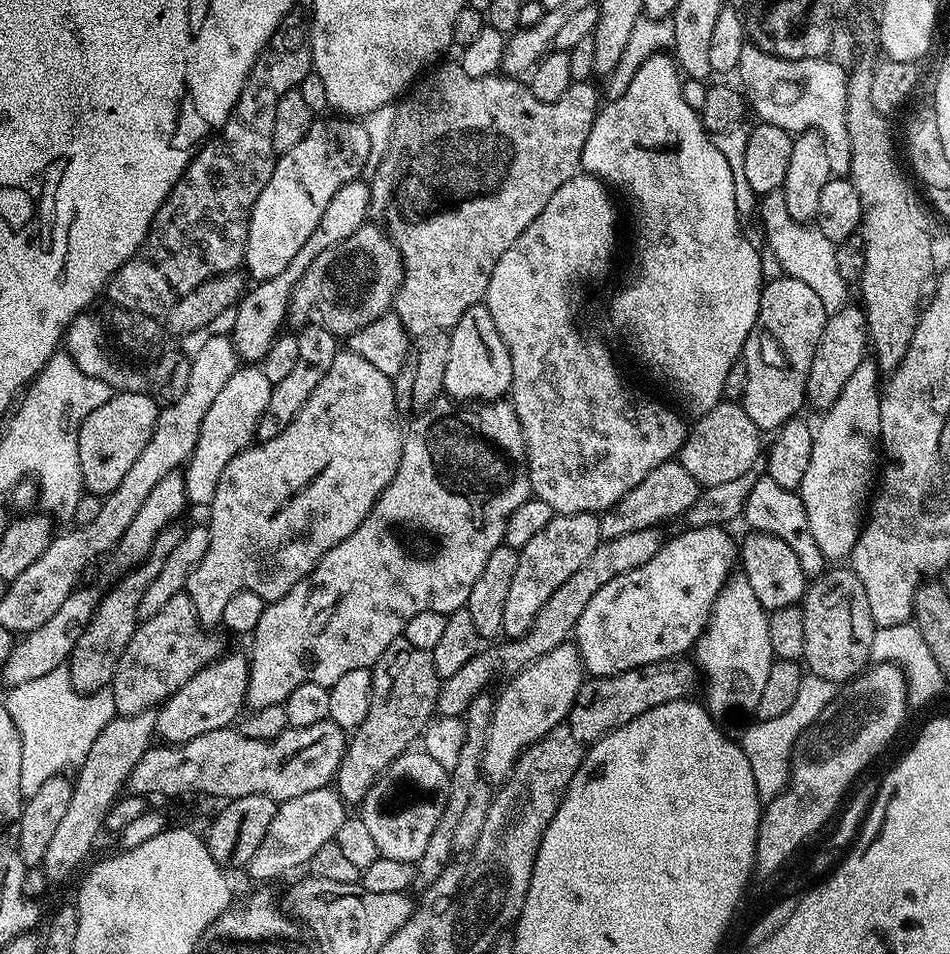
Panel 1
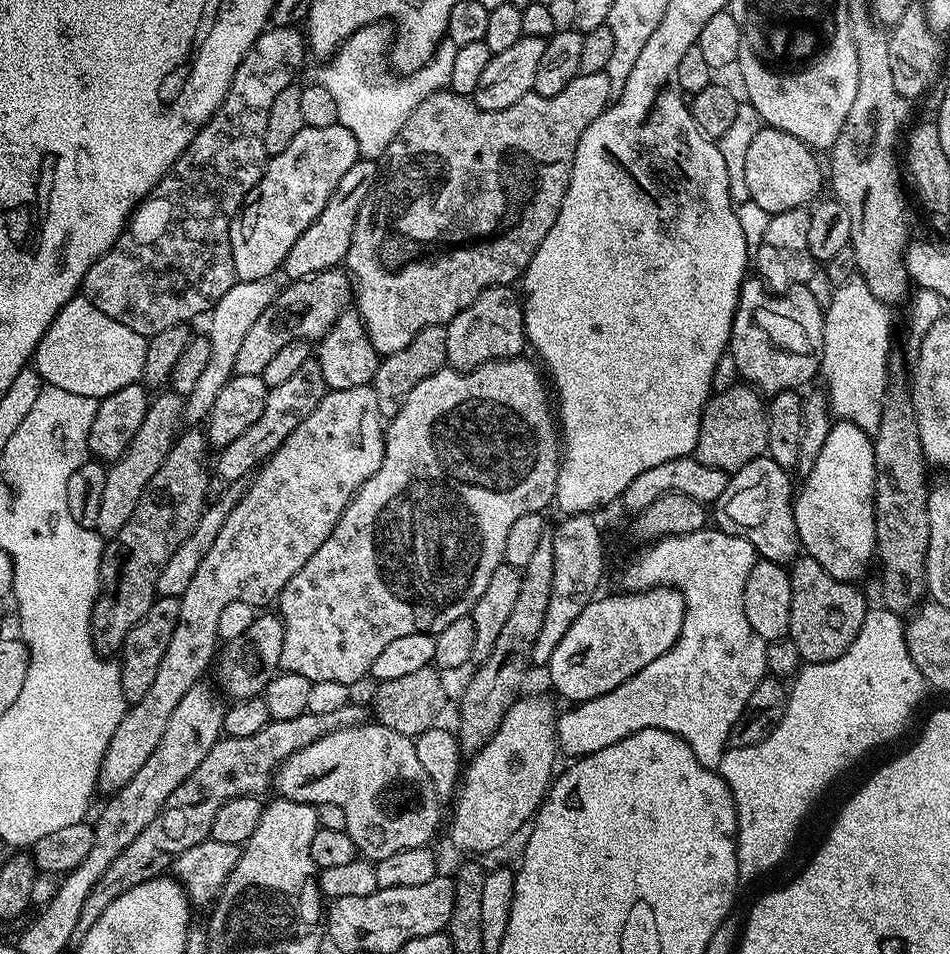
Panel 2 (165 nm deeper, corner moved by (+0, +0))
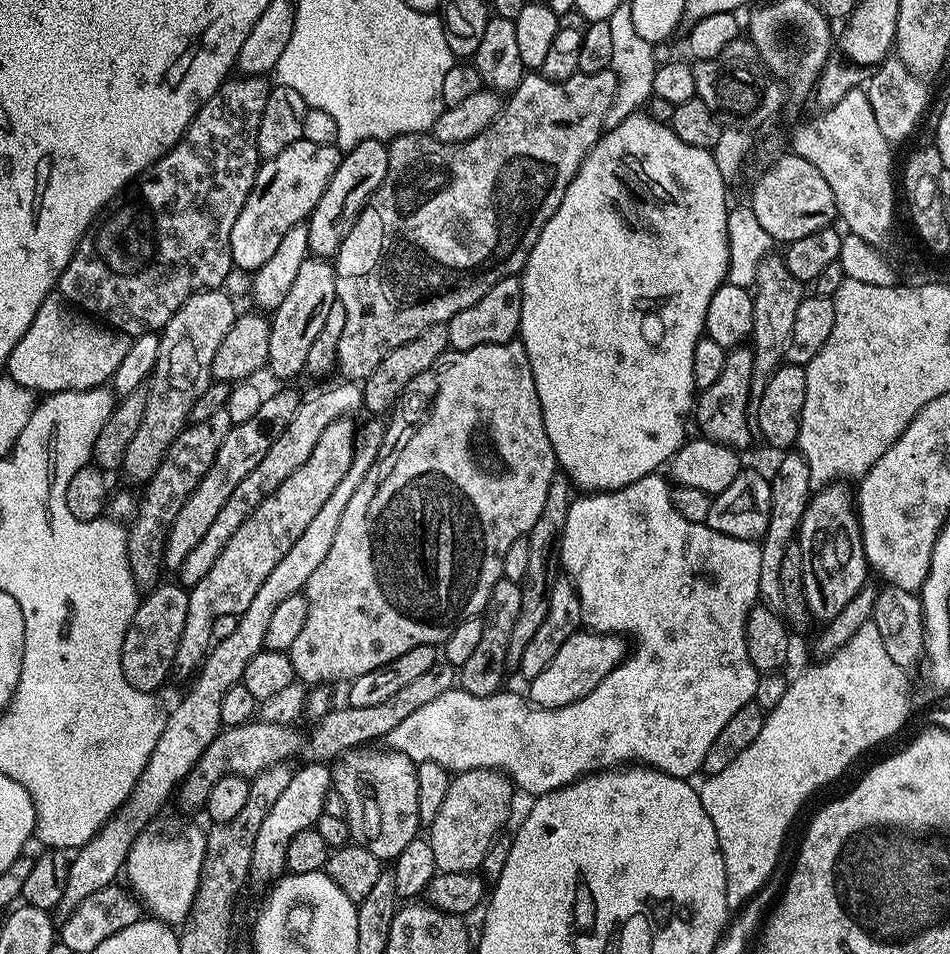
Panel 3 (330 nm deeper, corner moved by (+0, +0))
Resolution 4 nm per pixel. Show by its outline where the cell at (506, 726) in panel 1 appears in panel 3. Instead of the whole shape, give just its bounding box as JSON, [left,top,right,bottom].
[426,768,514,872]

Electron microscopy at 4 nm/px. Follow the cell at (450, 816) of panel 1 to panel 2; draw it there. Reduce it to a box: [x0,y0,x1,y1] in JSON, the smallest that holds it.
[458,534,554,754]

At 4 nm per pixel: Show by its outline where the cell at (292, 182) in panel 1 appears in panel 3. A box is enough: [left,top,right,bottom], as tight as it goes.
[230,139,341,274]

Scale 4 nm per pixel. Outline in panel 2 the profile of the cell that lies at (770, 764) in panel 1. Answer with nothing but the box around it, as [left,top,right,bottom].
[718,606,926,882]

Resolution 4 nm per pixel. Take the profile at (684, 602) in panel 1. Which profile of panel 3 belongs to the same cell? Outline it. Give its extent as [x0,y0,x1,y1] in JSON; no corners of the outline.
[527,630,626,708]

